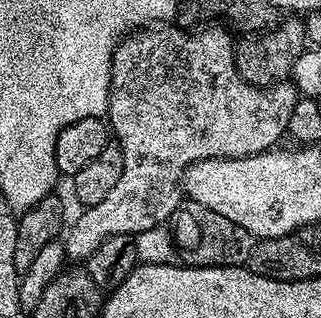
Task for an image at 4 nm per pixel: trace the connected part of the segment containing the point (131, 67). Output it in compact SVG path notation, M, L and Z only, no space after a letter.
M147 26L142 30L132 31L120 40L115 48L115 53L111 55L111 93L109 94L105 116L109 121L109 128L113 133L114 143L119 145L121 154L123 155L123 169L121 170L121 178L117 181L117 186L113 186L113 190L109 190L109 195L101 202L84 207L82 209L83 213L72 222L71 229L69 229L70 224L66 229L66 232L68 231L67 237L65 237L65 232L61 243L68 261L87 261L93 254L93 250L97 250L97 246L101 246L101 242L105 242L110 236L130 236L141 230L153 230L154 228L166 225L170 221L171 216L180 207L181 181L183 179L183 171L188 166L195 164L198 160L209 160L212 158L216 160L239 160L243 156L256 156L259 152L274 149L280 143L278 140L282 136L285 136L287 132L289 118L293 118L293 106L301 99L300 93L297 91L294 83L280 82L271 85L270 88L258 88L255 84L245 82L235 65L235 47L230 34L226 32L226 30L228 31L226 27L205 26L200 30L194 31L197 33L189 35L185 33L188 31L185 31L182 27L167 27L171 26Z

